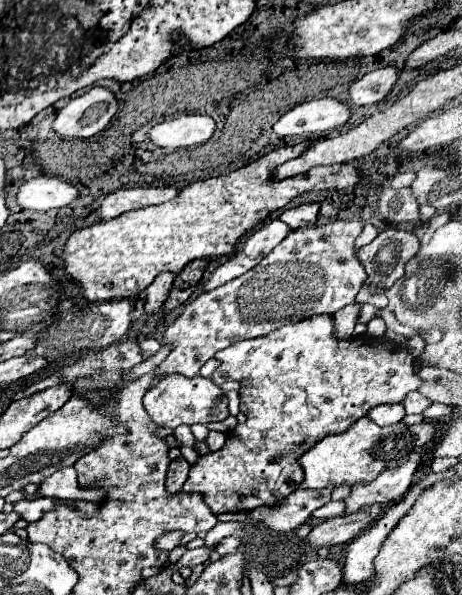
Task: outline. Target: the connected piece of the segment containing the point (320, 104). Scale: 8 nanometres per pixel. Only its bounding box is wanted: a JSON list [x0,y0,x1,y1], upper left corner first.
[273,99,351,137]

